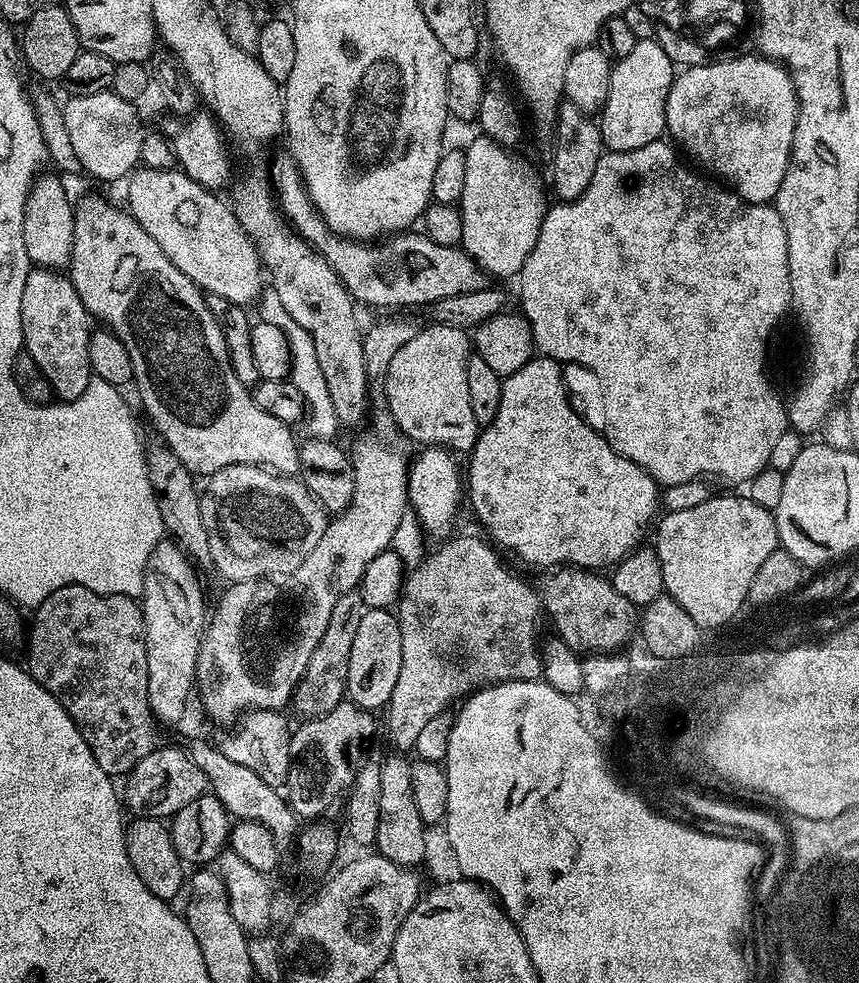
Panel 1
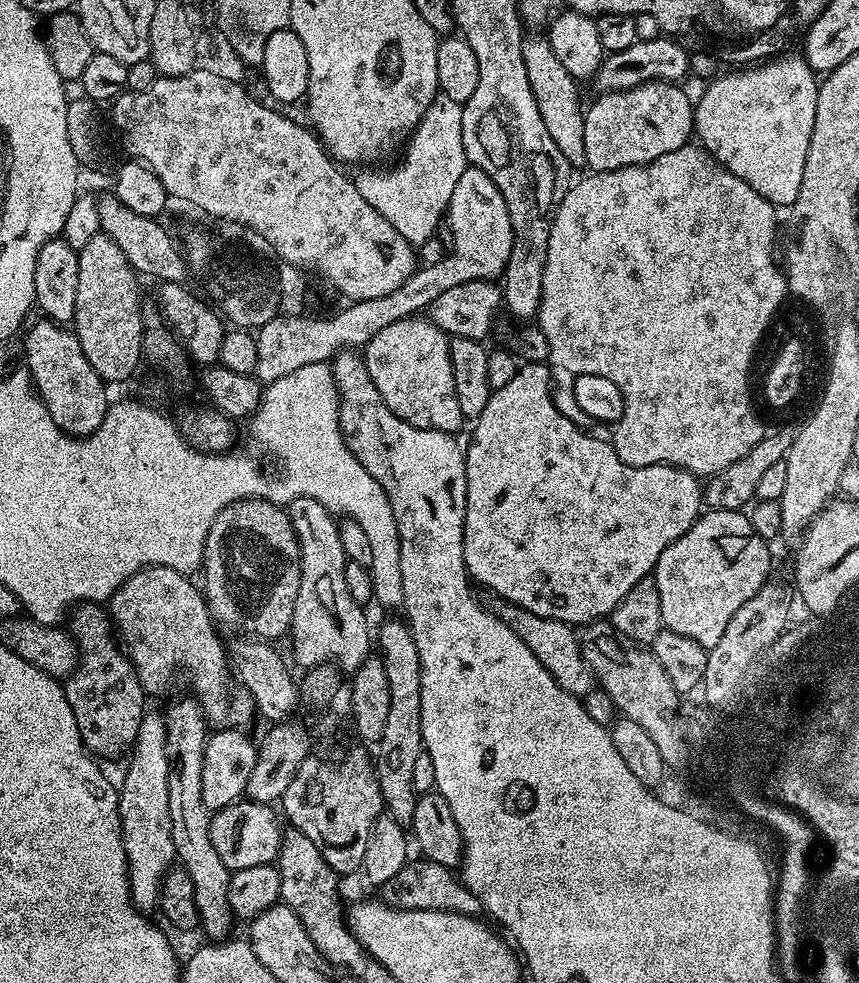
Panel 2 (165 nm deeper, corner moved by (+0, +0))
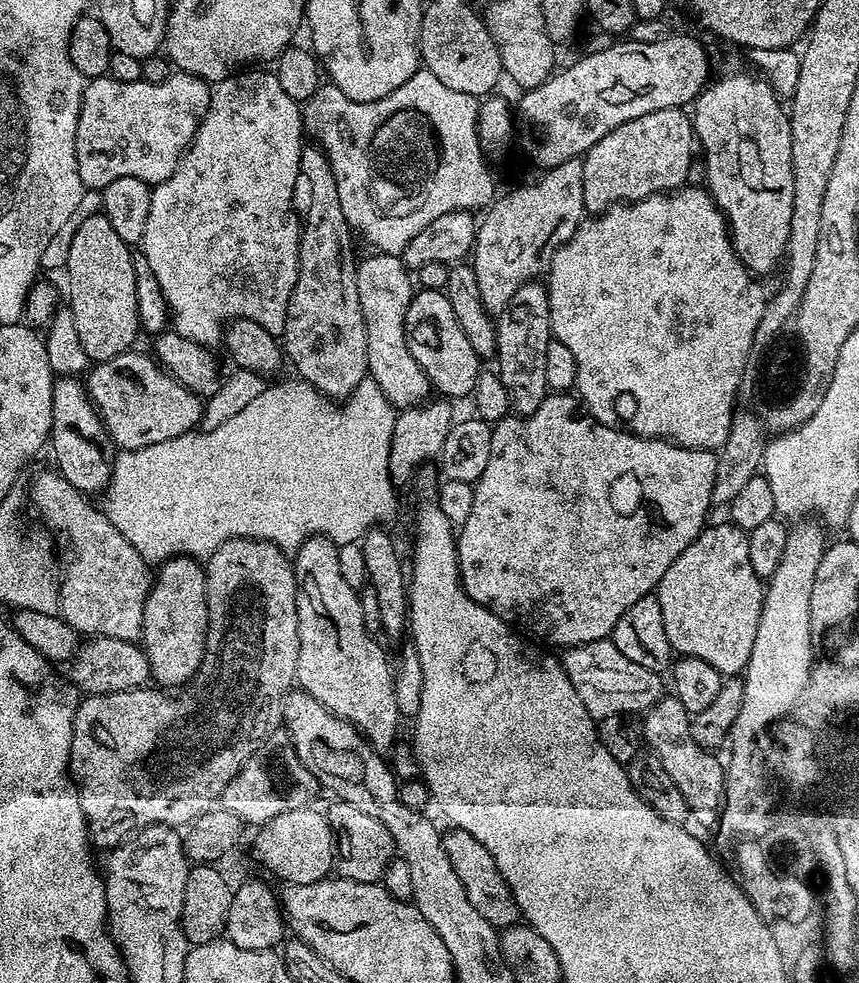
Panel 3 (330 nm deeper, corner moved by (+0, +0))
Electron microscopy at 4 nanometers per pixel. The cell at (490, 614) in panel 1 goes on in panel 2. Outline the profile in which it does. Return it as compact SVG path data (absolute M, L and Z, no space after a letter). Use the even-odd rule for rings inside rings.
M504 602L499 606L500 619L508 623L510 630L514 630L514 634L518 634L518 638L522 638L522 642L526 642L530 650L534 650L534 658L538 658L538 662L546 666L546 670L554 678L554 682L562 686L562 690L577 698L583 698L592 691L594 677L588 668L588 663L584 661L578 632L573 625L563 624L554 618L542 618L538 614L530 614L516 604Z

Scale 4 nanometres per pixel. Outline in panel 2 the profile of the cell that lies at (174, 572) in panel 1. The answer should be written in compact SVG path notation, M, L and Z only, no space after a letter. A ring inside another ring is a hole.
M145 711L138 726L136 742L130 749L132 761L124 772L124 781L119 781L120 793L120 833L124 843L124 853L128 863L128 881L132 902L141 910L155 909L160 898L160 885L168 869L176 860L174 838L170 838L170 786L168 785L168 763L166 762L166 726L159 711Z

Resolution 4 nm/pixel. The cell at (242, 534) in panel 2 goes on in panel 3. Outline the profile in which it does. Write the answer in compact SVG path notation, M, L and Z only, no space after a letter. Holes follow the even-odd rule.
M233 538L233 540L222 542L222 546L218 546L218 550L214 550L214 554L208 557L204 581L206 582L206 598L208 599L208 637L204 643L204 657L191 684L175 694L157 690L152 686L145 686L131 688L125 692L115 692L114 694L85 695L77 703L68 766L73 781L80 789L82 814L88 823L88 839L97 849L111 850L117 848L137 830L151 824L165 824L180 830L194 823L200 815L204 815L217 807L226 786L230 786L230 782L242 770L244 763L271 737L268 735L276 727L278 729L281 727L284 698L289 692L293 691L296 684L296 671L298 670L296 569L289 553L284 552L271 540Z

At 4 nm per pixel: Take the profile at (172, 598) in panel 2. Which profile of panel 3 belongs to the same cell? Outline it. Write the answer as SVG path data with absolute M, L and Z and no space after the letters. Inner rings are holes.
M51 470L52 472L40 472L32 480L32 500L30 496L30 504L36 507L36 512L40 515L40 520L45 529L60 532L62 539L68 543L68 569L63 569L62 575L59 577L60 581L60 611L59 617L65 621L69 626L79 633L84 638L95 638L97 636L105 636L106 638L118 638L119 640L129 640L131 642L139 641L140 627L142 626L142 614L146 606L146 598L152 589L152 581L154 579L153 569L150 567L149 561L142 558L142 554L138 554L138 550L134 550L134 546L130 546L130 542L126 542L124 535L116 529L114 525L104 515L99 507L94 508L89 502L89 497L80 493L77 488L70 486L70 482L66 482L66 478L61 476L59 471Z

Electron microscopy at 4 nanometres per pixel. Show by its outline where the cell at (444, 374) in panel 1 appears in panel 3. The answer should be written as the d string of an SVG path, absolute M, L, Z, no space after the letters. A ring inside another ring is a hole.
M373 251L357 263L357 284L362 318L366 326L367 375L378 382L378 390L397 410L423 405L429 399L430 385L422 366L410 354L406 316L414 295L414 280L399 255Z

